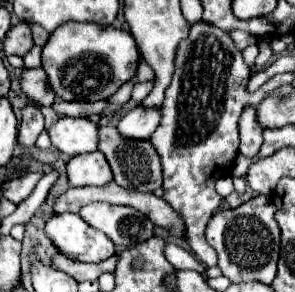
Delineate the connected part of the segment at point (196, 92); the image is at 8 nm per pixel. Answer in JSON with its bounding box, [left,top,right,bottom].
[151,22,249,266]

